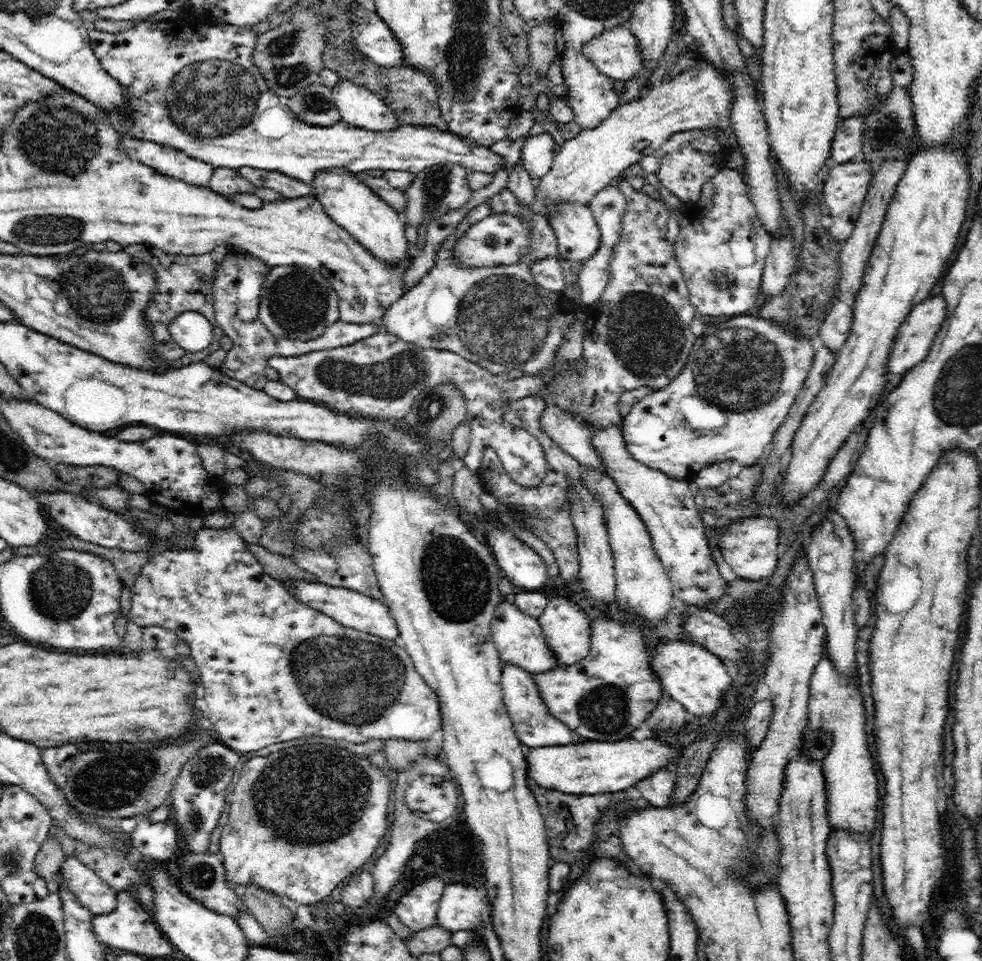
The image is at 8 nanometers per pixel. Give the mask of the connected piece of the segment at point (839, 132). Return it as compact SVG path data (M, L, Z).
M854 115L850 118L839 118L832 138L830 156L836 164L852 161L859 157L864 138L864 116Z

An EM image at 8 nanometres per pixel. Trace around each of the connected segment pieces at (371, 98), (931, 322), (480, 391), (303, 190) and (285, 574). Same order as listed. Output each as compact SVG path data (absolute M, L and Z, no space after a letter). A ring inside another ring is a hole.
M341 79L331 89L342 121L358 128L382 132L399 126L398 119L394 119L394 111L369 88Z
M941 295L930 297L912 308L912 312L901 324L898 336L894 339L894 347L892 347L887 362L887 372L903 375L928 356L932 344L934 344L934 340L936 340L936 336L943 326L946 312L948 312L946 300Z
M379 331L364 341L355 344L326 350L313 350L300 356L270 356L268 367L275 368L292 391L296 393L298 401L312 401L318 405L324 405L332 411L344 413L348 416L356 416L372 419L395 420L400 422L412 409L415 399L422 391L430 391L439 387L444 382L451 382L462 394L467 403L467 420L472 436L470 446L461 464L466 465L472 473L481 463L481 457L485 447L494 449L503 463L503 469L511 476L516 484L526 487L538 486L546 476L546 457L542 445L538 439L530 434L524 427L514 427L506 422L505 416L513 402L525 397L540 394L543 384L543 376L526 376L510 380L508 373L492 374L487 368L480 366L463 356L452 351L438 350L437 348L421 348L416 344L410 344L399 340L398 336Z
M240 167L240 176L249 180L255 187L271 188L286 199L296 199L314 195L314 189L309 184L296 180L287 174L278 171L265 171L252 167Z
M247 544L247 548L260 561L264 571L276 580L307 580L318 583L316 574L302 570L293 557L282 556L278 553L268 551L260 544Z

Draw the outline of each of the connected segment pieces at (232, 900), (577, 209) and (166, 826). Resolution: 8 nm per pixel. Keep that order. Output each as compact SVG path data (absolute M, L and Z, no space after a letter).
M190 852L183 857L183 860L184 862L180 866L180 870L182 870L179 877L180 889L188 897L203 904L206 908L235 919L239 911L236 906L236 899L238 899L240 891L228 881L222 855L210 852L198 854Z
M556 203L546 220L555 232L561 258L584 264L599 249L601 232L589 205Z
M148 814L138 816L138 824L132 835L132 844L146 857L154 861L166 861L180 846L180 832L175 822L169 818L152 824Z

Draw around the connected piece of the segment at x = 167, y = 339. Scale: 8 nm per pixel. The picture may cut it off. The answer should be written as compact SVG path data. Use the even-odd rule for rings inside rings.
M147 243L131 244L122 248L124 252L127 252L130 256L136 256L139 260L156 270L156 296L152 298L152 302L148 304L148 314L145 314L145 320L147 320L148 329L152 331L152 344L151 352L155 354L155 357L165 364L175 364L177 368L182 368L192 364L194 362L200 362L204 360L211 352L216 352L220 348L220 340L225 333L219 326L218 321L215 319L215 307L213 306L212 287L213 281L217 272L217 269L224 263L224 259L229 254L230 247L226 244L220 244L219 247L214 248L212 252L198 254L198 255L172 255L164 252L162 249L150 246ZM186 312L198 312L200 315L206 315L210 317L212 323L214 336L212 345L209 348L198 352L188 352L182 349L173 339L169 332L169 324L178 315L182 315Z

